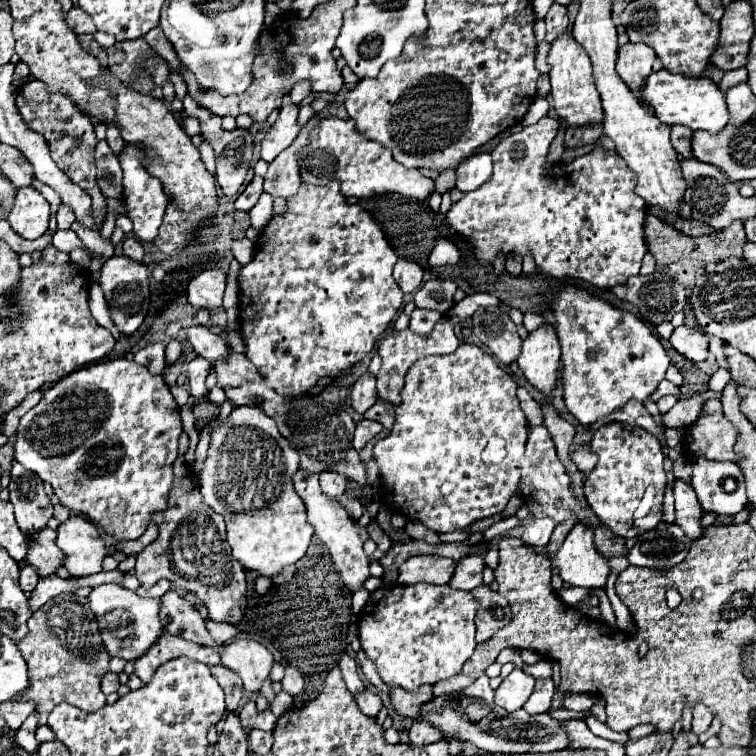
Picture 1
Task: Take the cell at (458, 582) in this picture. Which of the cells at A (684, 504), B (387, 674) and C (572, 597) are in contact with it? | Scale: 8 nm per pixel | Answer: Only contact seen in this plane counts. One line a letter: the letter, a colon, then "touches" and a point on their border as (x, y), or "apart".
A: apart
B: touches (458, 589)
C: apart

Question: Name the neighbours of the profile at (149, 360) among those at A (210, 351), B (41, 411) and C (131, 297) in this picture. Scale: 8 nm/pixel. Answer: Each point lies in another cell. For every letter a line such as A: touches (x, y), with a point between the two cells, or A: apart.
A: apart
B: touches (145, 368)
C: apart

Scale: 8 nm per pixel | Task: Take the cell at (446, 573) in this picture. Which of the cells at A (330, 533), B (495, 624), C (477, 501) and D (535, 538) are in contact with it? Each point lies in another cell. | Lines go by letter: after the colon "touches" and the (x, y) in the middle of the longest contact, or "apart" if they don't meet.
A: apart
B: apart
C: apart
D: apart

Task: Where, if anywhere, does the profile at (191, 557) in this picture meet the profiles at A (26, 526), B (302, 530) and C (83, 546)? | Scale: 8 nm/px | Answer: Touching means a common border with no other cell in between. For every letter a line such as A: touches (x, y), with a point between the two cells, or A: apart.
A: apart
B: touches (224, 524)
C: apart

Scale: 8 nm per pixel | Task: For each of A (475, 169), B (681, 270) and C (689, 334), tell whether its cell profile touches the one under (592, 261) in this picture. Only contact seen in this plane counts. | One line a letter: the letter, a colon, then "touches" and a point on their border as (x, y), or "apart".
A: touches (488, 179)
B: touches (644, 233)
C: apart

